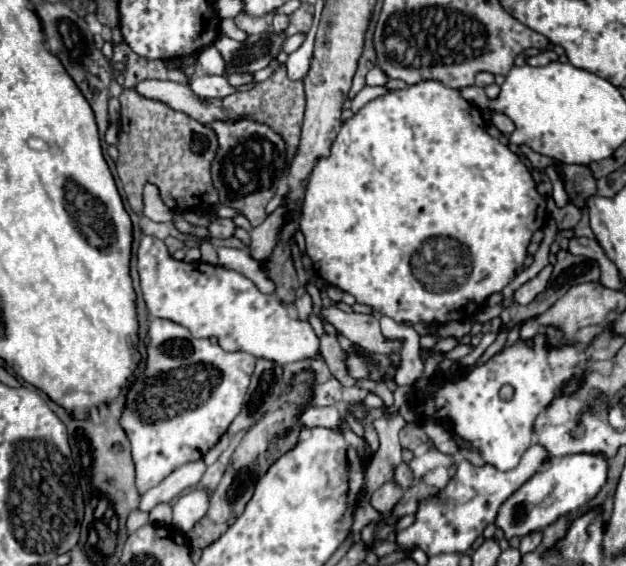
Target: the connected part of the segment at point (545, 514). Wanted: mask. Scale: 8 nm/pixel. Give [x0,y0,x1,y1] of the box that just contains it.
[494,455,608,539]

